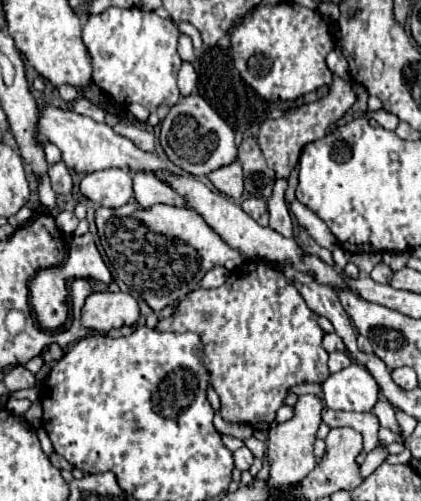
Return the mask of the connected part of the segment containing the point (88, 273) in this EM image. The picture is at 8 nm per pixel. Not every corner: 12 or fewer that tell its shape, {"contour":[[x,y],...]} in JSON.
{"contour":[[91,233],[69,245],[71,279],[111,283]]}

